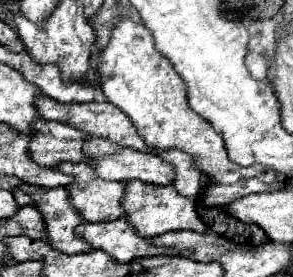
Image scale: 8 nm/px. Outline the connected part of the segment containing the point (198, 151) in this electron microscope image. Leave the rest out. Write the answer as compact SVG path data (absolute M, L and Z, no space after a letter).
M121 18L111 30L109 44L93 54L93 60L99 74L99 88L103 90L105 98L111 104L117 104L129 116L149 146L179 148L191 154L197 168L219 184L235 184L245 178L259 178L265 184L275 182L277 174L271 168L241 168L227 158L223 136L215 132L205 118L189 108L185 82L173 70L169 60L155 48L151 32L141 22Z

